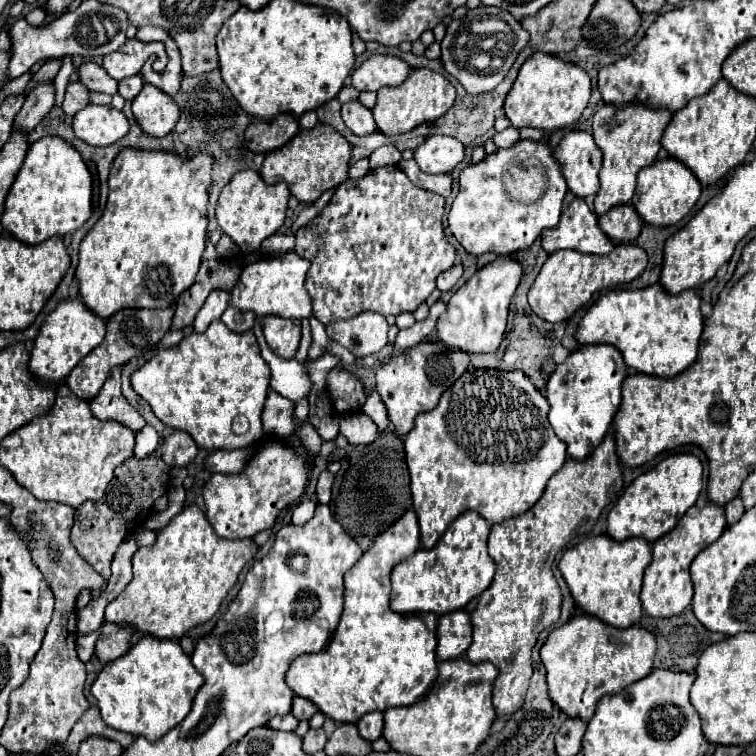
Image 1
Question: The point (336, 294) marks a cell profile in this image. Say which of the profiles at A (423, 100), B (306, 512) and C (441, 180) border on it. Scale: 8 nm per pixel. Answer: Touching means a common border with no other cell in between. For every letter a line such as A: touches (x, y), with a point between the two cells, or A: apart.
A: apart
B: apart
C: touches (415, 184)

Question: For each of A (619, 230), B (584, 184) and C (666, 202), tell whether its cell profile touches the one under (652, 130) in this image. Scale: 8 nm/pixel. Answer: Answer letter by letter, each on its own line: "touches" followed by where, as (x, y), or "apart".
A: touches (612, 207)
B: touches (602, 160)
C: touches (636, 178)

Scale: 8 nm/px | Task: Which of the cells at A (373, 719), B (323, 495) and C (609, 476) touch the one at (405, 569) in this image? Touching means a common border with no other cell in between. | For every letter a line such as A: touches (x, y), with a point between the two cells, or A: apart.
A: apart
B: apart
C: touches (493, 561)

